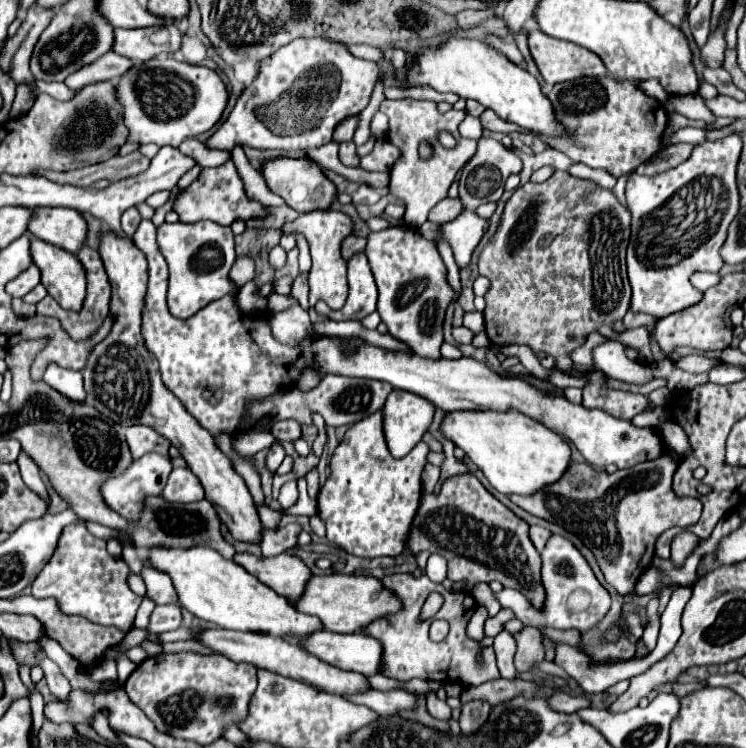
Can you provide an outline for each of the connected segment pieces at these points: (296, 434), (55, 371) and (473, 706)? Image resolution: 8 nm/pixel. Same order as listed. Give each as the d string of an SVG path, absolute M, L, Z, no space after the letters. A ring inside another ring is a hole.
M279 420L275 422L275 426L271 426L271 434L279 440L279 442L295 442L301 438L301 426L295 420Z
M51 364L45 370L45 382L51 384L61 396L67 396L67 400L85 402L85 390L83 390L83 374L73 372L67 368L61 368L57 364Z
M473 700L461 706L461 716L459 716L459 726L463 732L475 732L483 726L483 722L487 722L491 706L483 700Z

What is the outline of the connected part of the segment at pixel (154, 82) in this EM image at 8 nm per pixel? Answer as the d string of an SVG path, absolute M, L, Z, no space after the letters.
M153 58L133 66L121 76L117 98L125 106L123 122L129 128L129 140L177 148L185 138L199 136L221 120L229 92L221 76L211 68L171 58Z

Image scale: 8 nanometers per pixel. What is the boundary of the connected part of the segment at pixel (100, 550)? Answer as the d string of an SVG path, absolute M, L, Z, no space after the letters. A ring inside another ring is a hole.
M81 518L77 524L67 526L59 538L57 550L49 564L39 572L33 582L35 598L57 598L59 606L65 614L77 614L91 622L103 626L115 626L121 630L129 630L135 620L135 612L141 604L141 596L133 594L127 576L129 566L121 556L111 556L105 548L105 540L95 538Z

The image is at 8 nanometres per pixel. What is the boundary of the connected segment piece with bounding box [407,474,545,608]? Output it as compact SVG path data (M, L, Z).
M473 474L445 480L439 494L423 494L407 548L415 554L429 550L445 556L449 580L463 584L467 592L479 582L499 580L503 586L523 592L535 608L543 608L545 592L541 584L541 558L529 540L529 524L487 492Z

